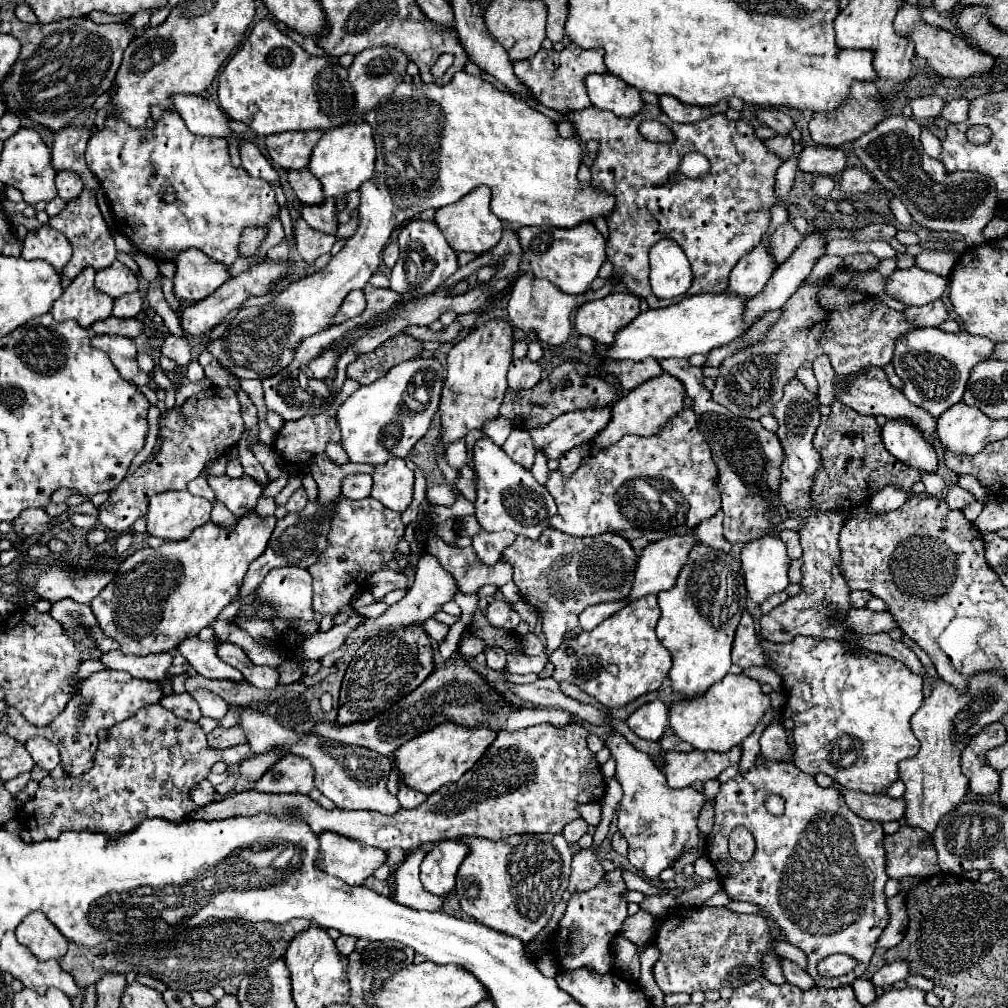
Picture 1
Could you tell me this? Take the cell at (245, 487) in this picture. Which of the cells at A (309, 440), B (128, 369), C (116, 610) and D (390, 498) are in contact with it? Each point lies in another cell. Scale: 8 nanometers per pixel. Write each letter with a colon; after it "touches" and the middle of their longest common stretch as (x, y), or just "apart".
A: apart
B: apart
C: touches (245, 514)
D: apart

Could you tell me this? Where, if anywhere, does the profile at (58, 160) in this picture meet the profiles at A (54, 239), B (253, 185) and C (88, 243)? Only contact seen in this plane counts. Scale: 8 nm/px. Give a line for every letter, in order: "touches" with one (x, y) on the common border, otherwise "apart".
A: apart
B: touches (87, 165)
C: touches (90, 190)

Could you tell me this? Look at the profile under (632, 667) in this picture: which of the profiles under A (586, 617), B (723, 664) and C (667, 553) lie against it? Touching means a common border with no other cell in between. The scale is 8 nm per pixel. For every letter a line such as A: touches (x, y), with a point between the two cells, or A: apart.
A: touches (607, 617)
B: touches (659, 638)
C: touches (642, 597)

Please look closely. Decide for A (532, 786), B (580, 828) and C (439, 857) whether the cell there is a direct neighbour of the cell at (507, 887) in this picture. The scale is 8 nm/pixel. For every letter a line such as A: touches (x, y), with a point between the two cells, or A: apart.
A: touches (509, 836)
B: touches (565, 838)
C: touches (461, 862)

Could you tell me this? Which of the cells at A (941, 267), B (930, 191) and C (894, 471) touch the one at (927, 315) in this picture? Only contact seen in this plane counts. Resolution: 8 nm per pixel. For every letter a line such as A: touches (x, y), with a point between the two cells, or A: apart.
A: apart
B: apart
C: apart

